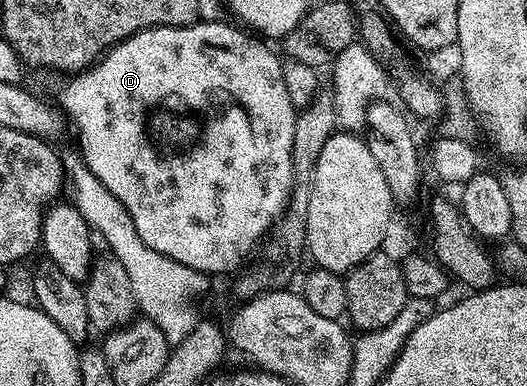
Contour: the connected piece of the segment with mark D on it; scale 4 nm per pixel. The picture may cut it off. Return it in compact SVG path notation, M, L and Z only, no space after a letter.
M200 20L195 22L192 26L151 26L147 30L139 30L133 36L129 36L125 41L118 42L116 46L114 46L112 50L107 51L98 62L94 62L93 65L87 67L85 70L72 73L70 77L68 77L71 79L59 90L59 106L67 113L67 118L71 121L72 128L75 129L75 138L79 141L79 154L83 157L82 165L96 181L101 183L103 187L127 209L133 222L133 228L137 230L137 236L139 236L149 248L153 248L153 252L161 252L161 256L169 256L169 260L177 260L181 264L185 264L185 268L193 268L197 272L201 272L208 276L231 273L231 275L234 275L236 272L244 269L243 261L254 252L255 245L270 232L271 225L273 225L275 221L278 223L280 219L288 213L291 204L291 195L297 185L295 181L295 169L293 168L293 128L295 127L297 108L289 100L289 92L285 92L285 76L283 75L283 62L281 61L280 55L278 53L275 55L274 52L267 47L270 45L268 45L266 41L252 36L246 29L236 28L234 25L231 25L232 27L226 26L225 23L219 21L220 20Z

